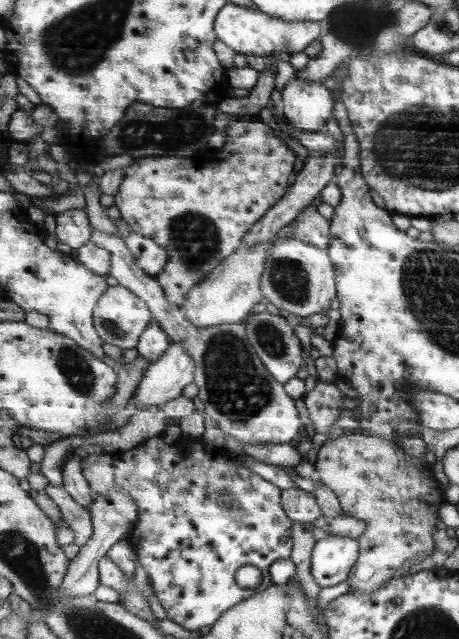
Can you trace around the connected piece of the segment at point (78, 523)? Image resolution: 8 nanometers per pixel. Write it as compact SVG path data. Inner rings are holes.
M49 483L44 490L46 494L58 505L62 518L76 533L74 544L79 548L90 541L94 531L92 513L81 506L67 491L65 487L55 486Z

